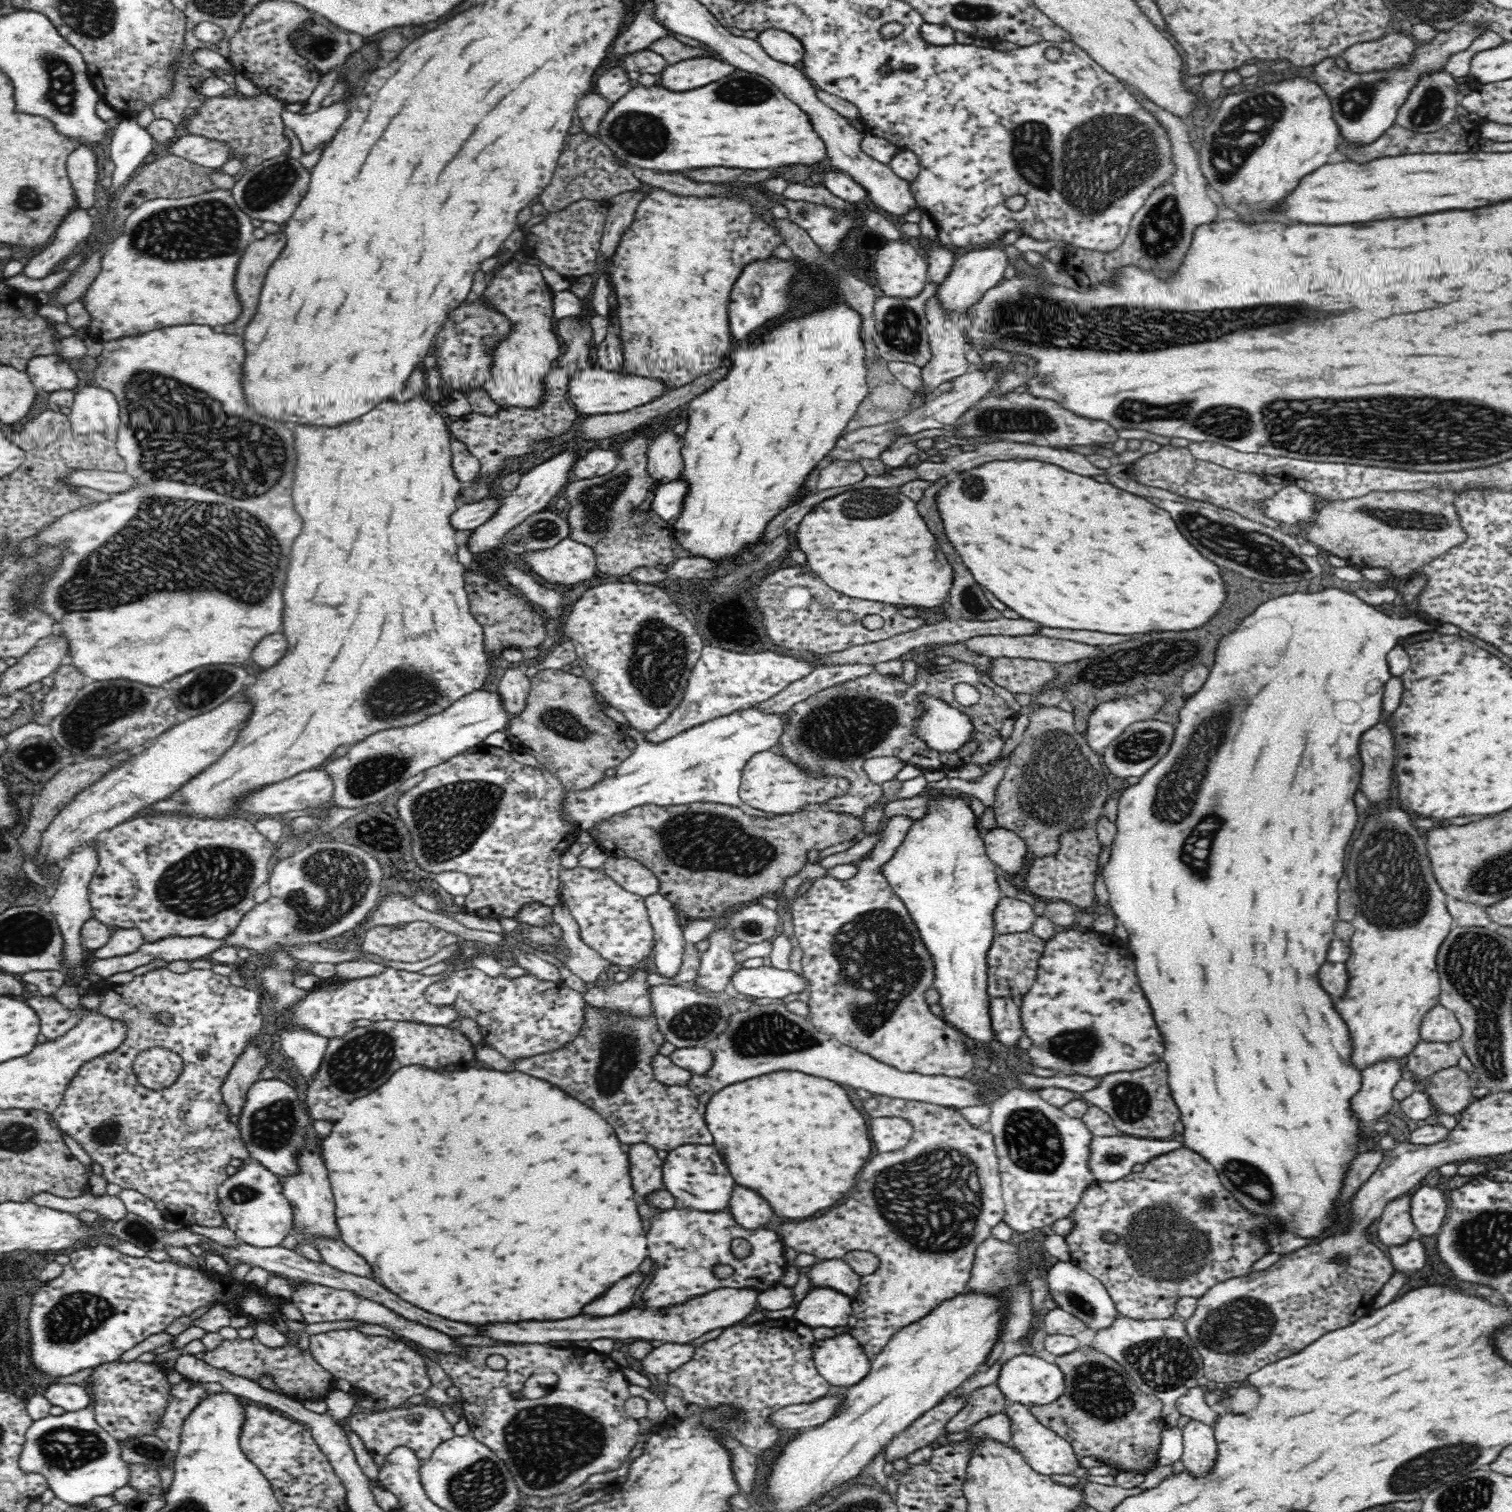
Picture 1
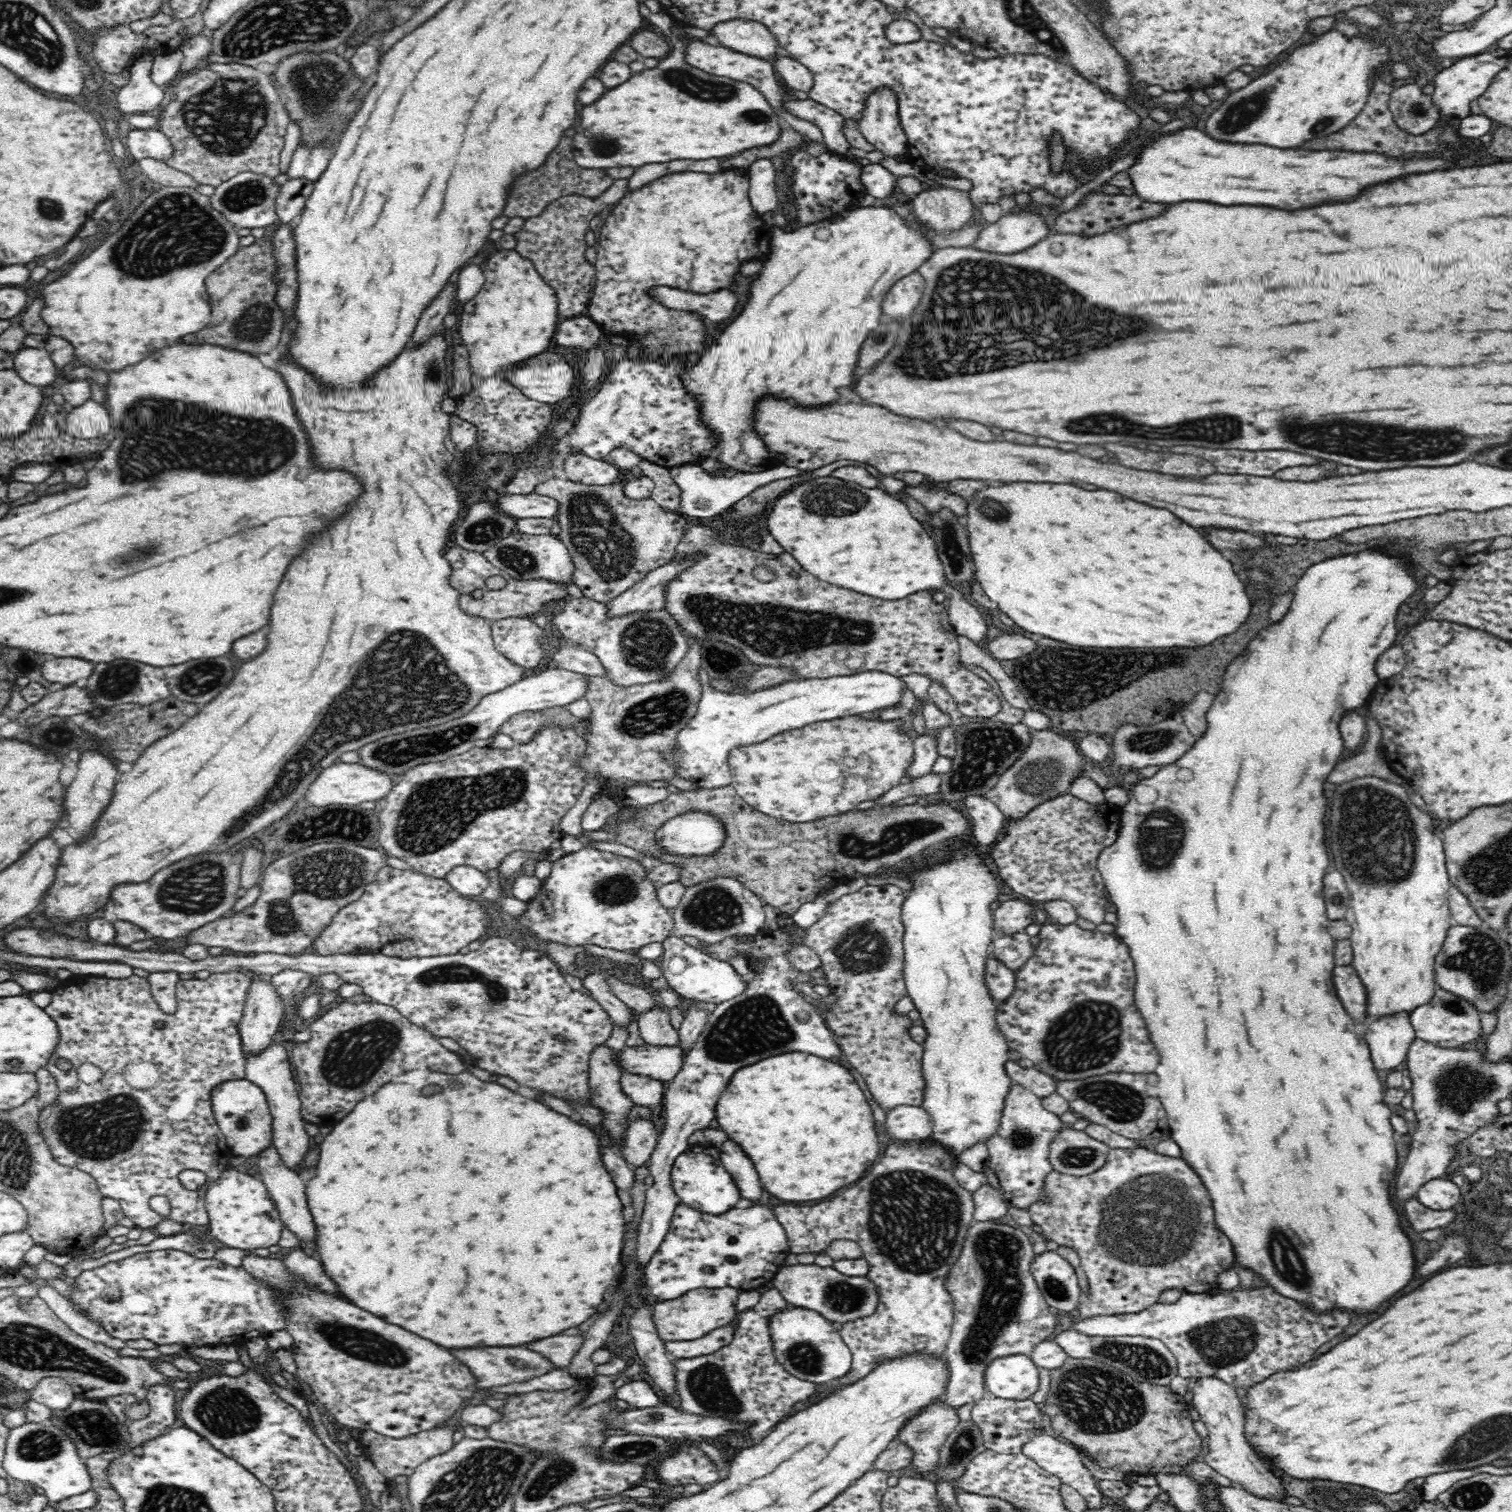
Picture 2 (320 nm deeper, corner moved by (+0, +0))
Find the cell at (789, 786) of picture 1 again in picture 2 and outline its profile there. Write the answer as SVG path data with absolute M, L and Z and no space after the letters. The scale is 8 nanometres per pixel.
M848 716L830 721L821 721L812 724L806 724L802 728L794 728L794 730L786 730L786 732L778 732L762 742L754 742L754 744L740 744L734 746L728 756L727 768L730 769L731 786L736 790L738 796L742 797L752 809L763 812L772 818L782 821L802 823L817 821L821 818L838 816L845 812L856 809L860 802L865 800L875 800L882 796L886 791L892 790L894 786L899 786L909 771L911 762L914 760L913 733L908 733L903 729L904 722L902 720L883 721L881 719L864 719L862 716Z

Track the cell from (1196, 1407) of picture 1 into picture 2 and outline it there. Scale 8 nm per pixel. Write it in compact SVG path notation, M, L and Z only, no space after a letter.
M1202 1376L1192 1381L1192 1401L1199 1412L1199 1419L1204 1422L1208 1430L1210 1452L1205 1456L1205 1463L1222 1476L1229 1478L1235 1486L1240 1486L1256 1496L1291 1501L1288 1496L1282 1495L1284 1489L1280 1481L1270 1469L1266 1468L1265 1462L1245 1437L1244 1406L1241 1404L1241 1398L1236 1395L1235 1388L1215 1376Z

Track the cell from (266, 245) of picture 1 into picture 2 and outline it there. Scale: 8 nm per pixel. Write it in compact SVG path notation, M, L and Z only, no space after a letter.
M257 240L252 246L239 247L234 256L230 256L210 278L206 278L206 290L210 296L210 308L212 308L212 330L200 330L196 338L180 338L180 342L190 342L190 344L202 344L204 342L210 345L226 347L226 349L242 351L242 353L254 355L266 354L276 348L282 336L282 310L275 302L276 277L274 277L274 257L272 257L272 243Z

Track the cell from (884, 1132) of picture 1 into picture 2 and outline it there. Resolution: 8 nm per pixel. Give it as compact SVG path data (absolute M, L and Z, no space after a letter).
M897 1106L889 1109L885 1119L890 1137L903 1141L928 1140L932 1126L930 1115L922 1106Z

